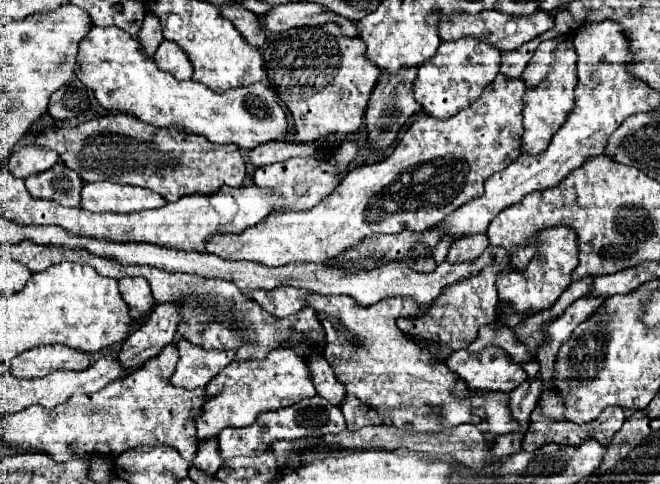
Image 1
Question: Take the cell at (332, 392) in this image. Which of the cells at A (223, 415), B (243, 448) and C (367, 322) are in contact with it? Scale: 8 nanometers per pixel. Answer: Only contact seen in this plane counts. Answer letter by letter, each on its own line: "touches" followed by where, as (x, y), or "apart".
A: touches (310, 376)
B: touches (326, 399)
C: touches (334, 374)

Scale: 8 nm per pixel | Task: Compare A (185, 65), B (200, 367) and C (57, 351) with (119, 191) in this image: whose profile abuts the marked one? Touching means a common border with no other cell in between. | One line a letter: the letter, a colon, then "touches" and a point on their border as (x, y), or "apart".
A: apart
B: apart
C: apart

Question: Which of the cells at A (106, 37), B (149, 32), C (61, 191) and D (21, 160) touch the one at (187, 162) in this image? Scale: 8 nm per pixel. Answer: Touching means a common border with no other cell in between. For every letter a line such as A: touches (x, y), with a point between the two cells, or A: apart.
A: touches (179, 128)
B: apart
C: touches (72, 169)
D: touches (49, 147)

